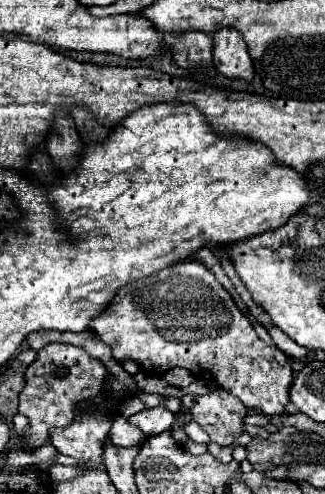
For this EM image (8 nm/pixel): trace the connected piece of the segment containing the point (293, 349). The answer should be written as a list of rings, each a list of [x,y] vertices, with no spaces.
[[[266,323],[266,331],[270,333],[270,337],[272,337],[272,341],[276,343],[276,347],[278,347],[280,351],[284,351],[286,355],[290,355],[290,357],[294,357],[294,359],[302,359],[302,357],[308,355],[308,349],[300,347],[300,345],[294,343],[292,339],[288,339],[288,335],[280,333],[278,327],[274,327],[272,323]]]

